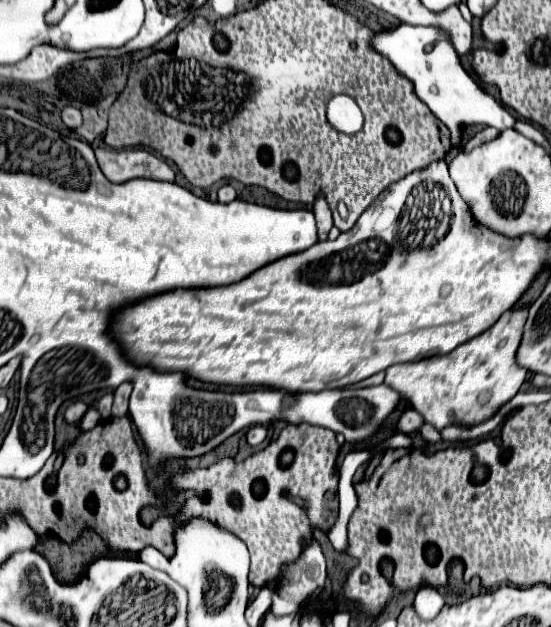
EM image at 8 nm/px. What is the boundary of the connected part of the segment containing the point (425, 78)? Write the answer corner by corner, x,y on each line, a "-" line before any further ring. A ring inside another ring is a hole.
400,24
396,30
386,30
374,36
372,46
384,54
390,56
390,62
394,62
396,70
412,80
416,94
422,98
424,104
434,112
436,118
440,118
452,132
452,144
458,146
460,142
460,126
468,124
484,124
494,126
498,130
514,128
516,118
500,104
494,96
484,92
474,78
464,70
458,52
452,46
452,40
448,34
436,26
410,26

